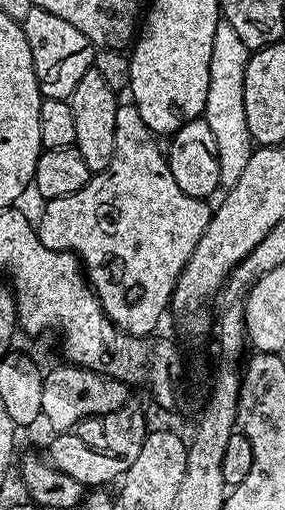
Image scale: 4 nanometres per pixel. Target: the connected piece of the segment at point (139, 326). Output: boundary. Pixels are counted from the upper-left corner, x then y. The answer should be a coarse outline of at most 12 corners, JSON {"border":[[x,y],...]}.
{"border":[[132,102],[111,165],[35,223],[152,336],[211,214]]}

